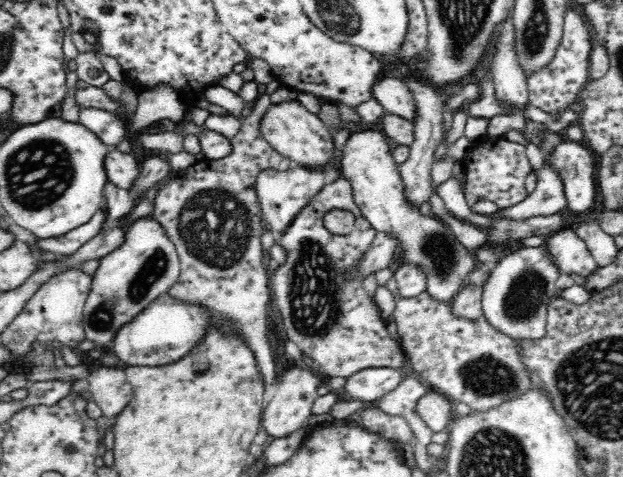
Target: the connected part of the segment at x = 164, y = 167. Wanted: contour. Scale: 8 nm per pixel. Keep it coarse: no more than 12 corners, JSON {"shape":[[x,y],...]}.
{"shape":[[151,153],[141,161],[130,193],[143,197],[171,172],[167,154]]}

